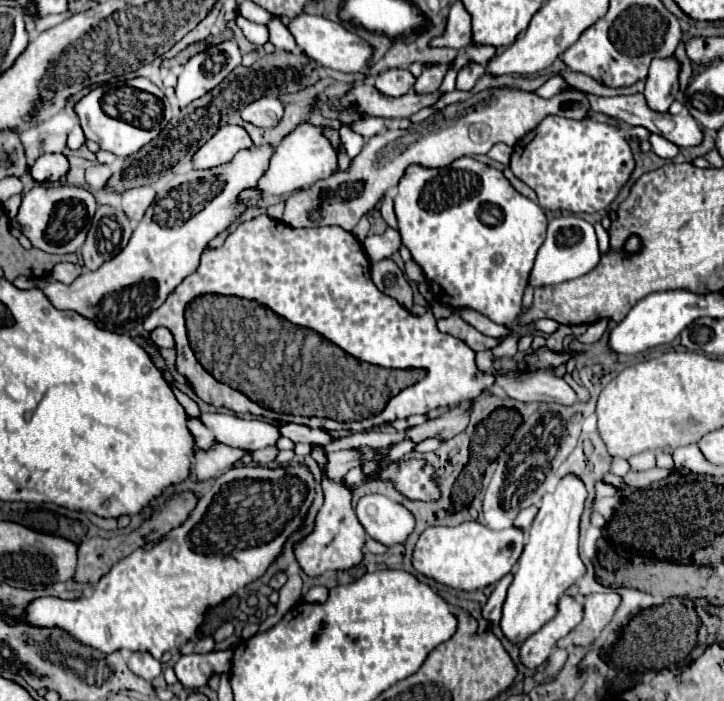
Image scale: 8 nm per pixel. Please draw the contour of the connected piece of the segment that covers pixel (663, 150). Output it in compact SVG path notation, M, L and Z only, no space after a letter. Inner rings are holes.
M651 135L651 137L649 137L649 143L651 143L653 151L655 151L659 157L673 159L673 157L679 153L679 147L673 145L671 141L667 141L667 139L661 137L661 135Z

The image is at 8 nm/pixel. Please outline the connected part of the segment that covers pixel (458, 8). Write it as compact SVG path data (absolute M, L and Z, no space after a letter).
M457 1L451 5L447 25L441 35L429 41L429 47L451 47L461 49L471 43L471 15L465 11L463 3Z

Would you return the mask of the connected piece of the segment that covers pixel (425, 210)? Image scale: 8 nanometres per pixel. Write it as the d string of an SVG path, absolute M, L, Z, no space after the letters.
M461 157L441 169L411 165L399 181L395 215L403 245L421 265L425 279L439 303L453 309L475 309L493 323L505 327L519 317L523 289L527 287L537 249L545 241L547 219L543 209L517 193L499 169L479 163L473 157Z

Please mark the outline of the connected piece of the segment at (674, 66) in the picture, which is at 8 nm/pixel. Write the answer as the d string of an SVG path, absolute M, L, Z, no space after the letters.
M675 55L669 59L653 59L645 79L645 97L653 111L667 113L669 105L675 101L679 91L679 71L681 63Z

